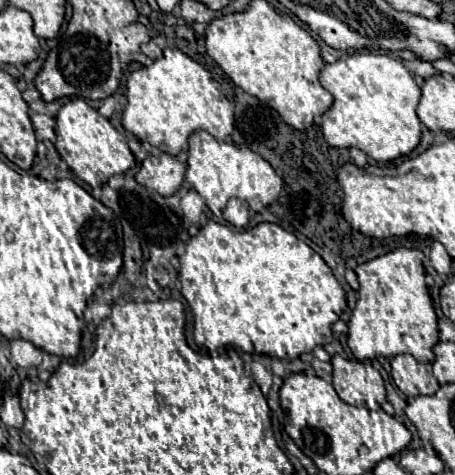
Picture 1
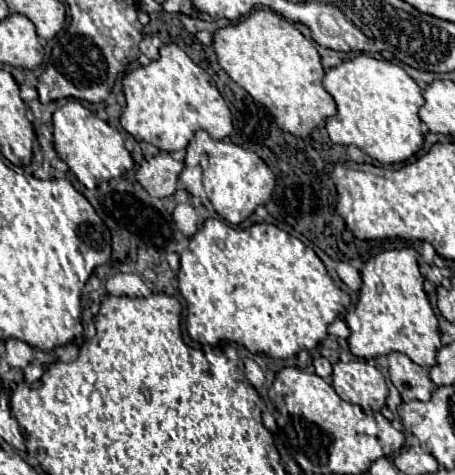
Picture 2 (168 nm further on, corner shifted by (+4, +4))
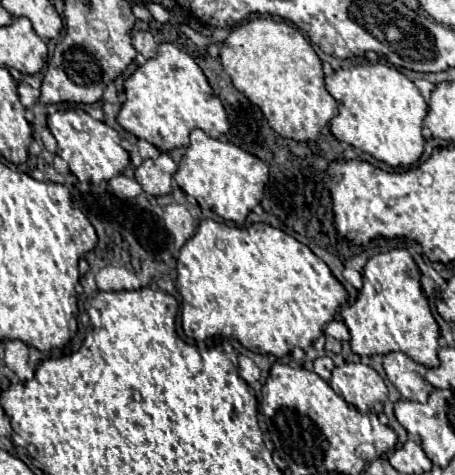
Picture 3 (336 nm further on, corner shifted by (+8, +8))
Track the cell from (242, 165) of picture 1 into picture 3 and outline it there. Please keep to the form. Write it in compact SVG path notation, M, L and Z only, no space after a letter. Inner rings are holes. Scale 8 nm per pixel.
M194 130L190 134L190 146L180 160L178 172L174 174L174 180L188 196L194 196L200 206L208 204L222 220L242 224L254 210L254 206L262 200L268 180L268 166L260 158L244 152L230 142L214 140L206 132Z

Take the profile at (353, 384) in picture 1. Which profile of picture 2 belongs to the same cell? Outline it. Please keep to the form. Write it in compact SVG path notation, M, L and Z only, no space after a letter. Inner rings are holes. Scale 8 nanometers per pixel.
M338 360L332 372L332 386L342 400L358 404L364 412L378 412L386 404L388 388L384 376L364 360Z

